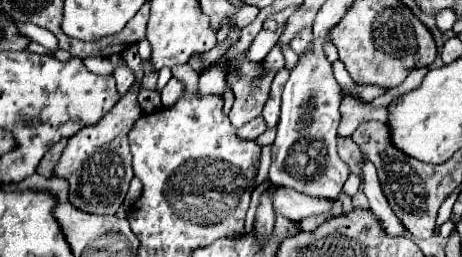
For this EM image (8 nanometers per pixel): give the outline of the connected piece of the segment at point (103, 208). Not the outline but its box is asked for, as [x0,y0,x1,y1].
[56,80,144,216]

